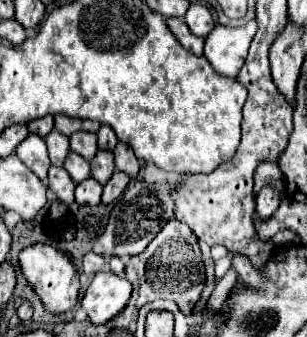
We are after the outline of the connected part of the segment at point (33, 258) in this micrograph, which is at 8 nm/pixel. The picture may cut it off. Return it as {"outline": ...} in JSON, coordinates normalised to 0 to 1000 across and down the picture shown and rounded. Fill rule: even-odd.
{"outline":[[[107,724],[62,754],[62,783],[88,837],[134,884],[147,920],[160,920],[166,932],[199,932],[244,908],[257,884],[257,807],[205,748],[153,724]]]}

